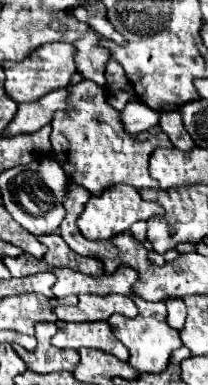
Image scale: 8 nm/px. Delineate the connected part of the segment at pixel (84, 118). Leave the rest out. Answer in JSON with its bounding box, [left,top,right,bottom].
[52,80,170,196]

